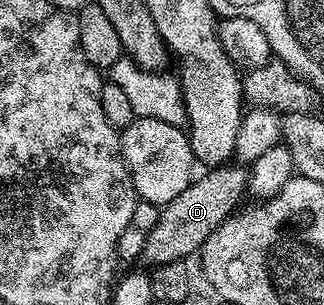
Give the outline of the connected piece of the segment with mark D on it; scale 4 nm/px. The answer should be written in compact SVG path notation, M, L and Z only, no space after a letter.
M235 163L210 168L203 177L198 176L186 187L184 193L160 208L157 223L146 238L140 262L148 267L160 267L177 260L188 260L203 247L203 243L215 232L224 220L238 210L242 197L248 190L248 170Z

